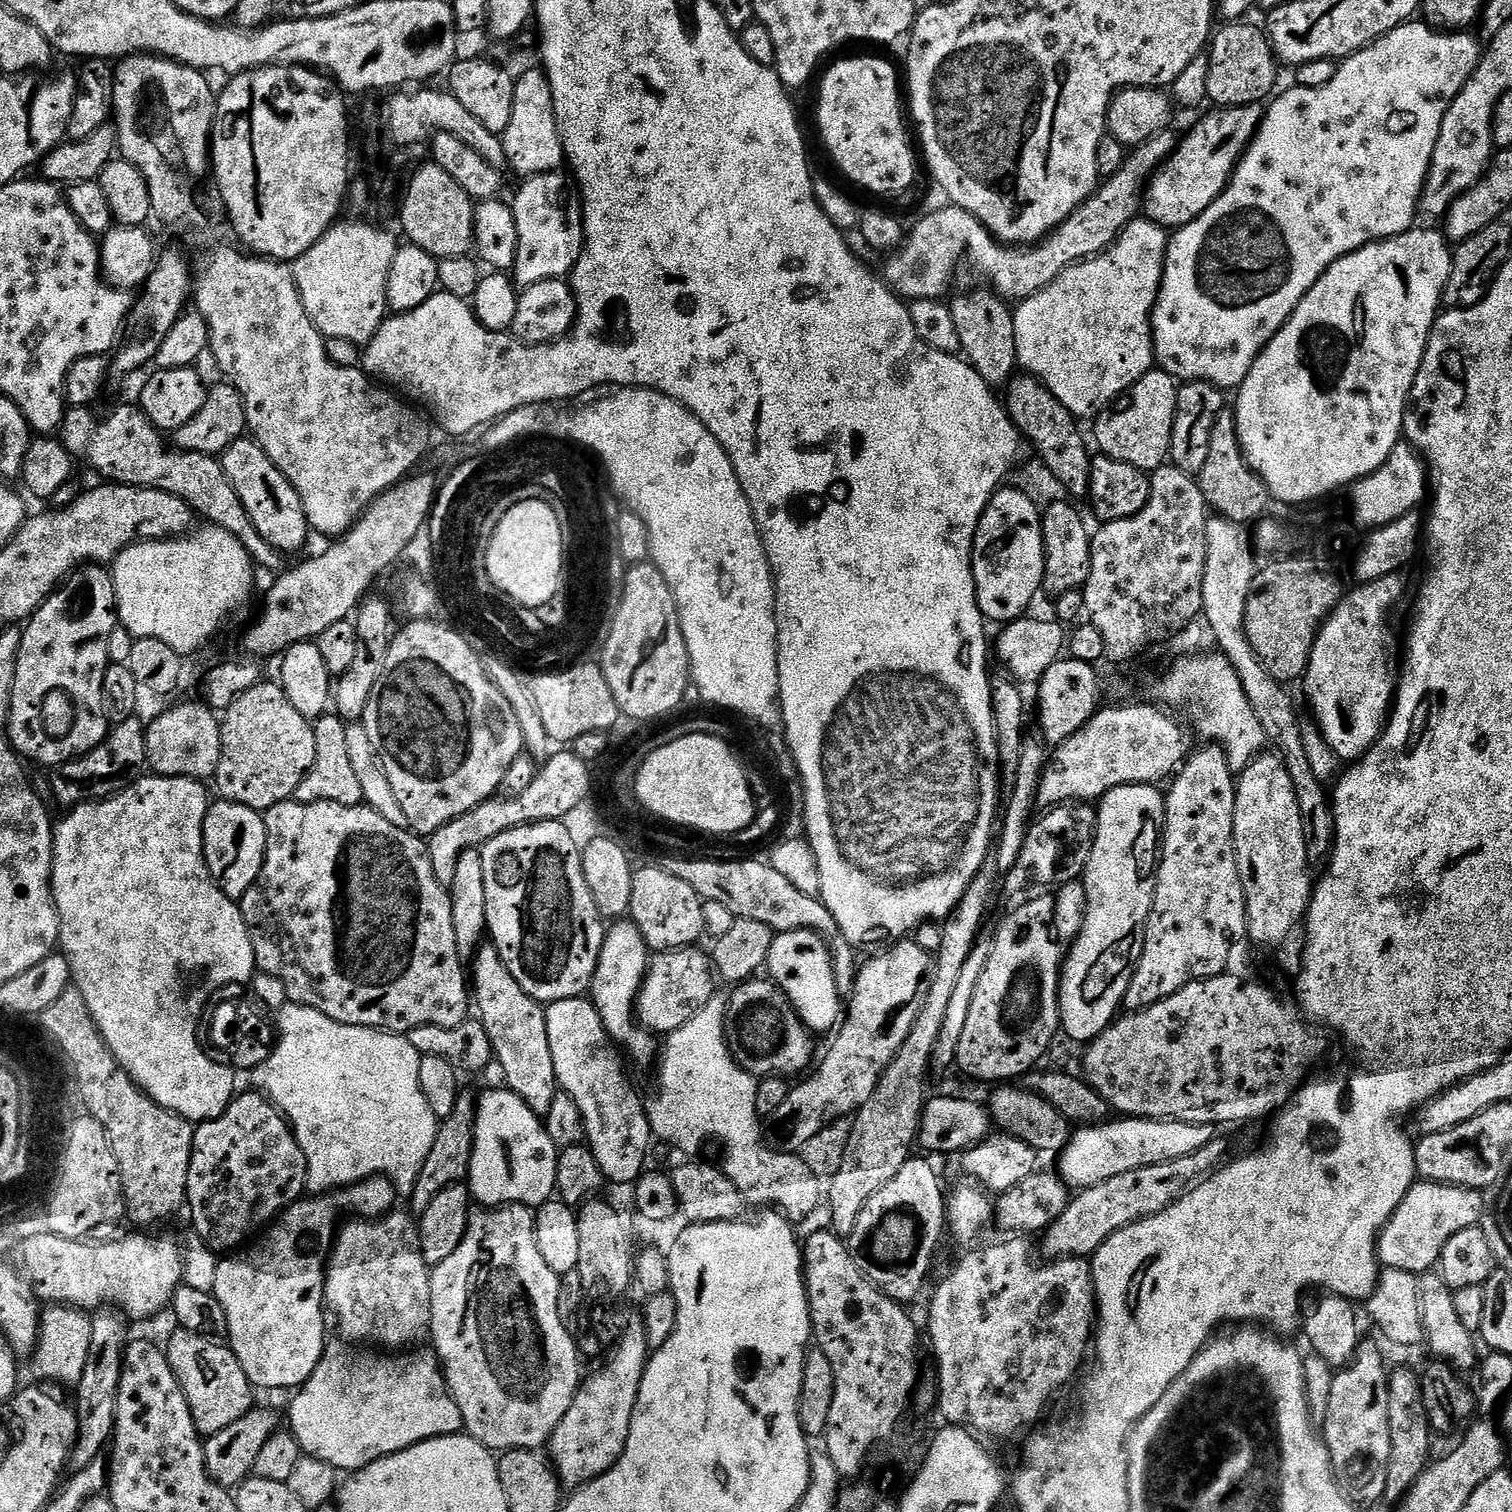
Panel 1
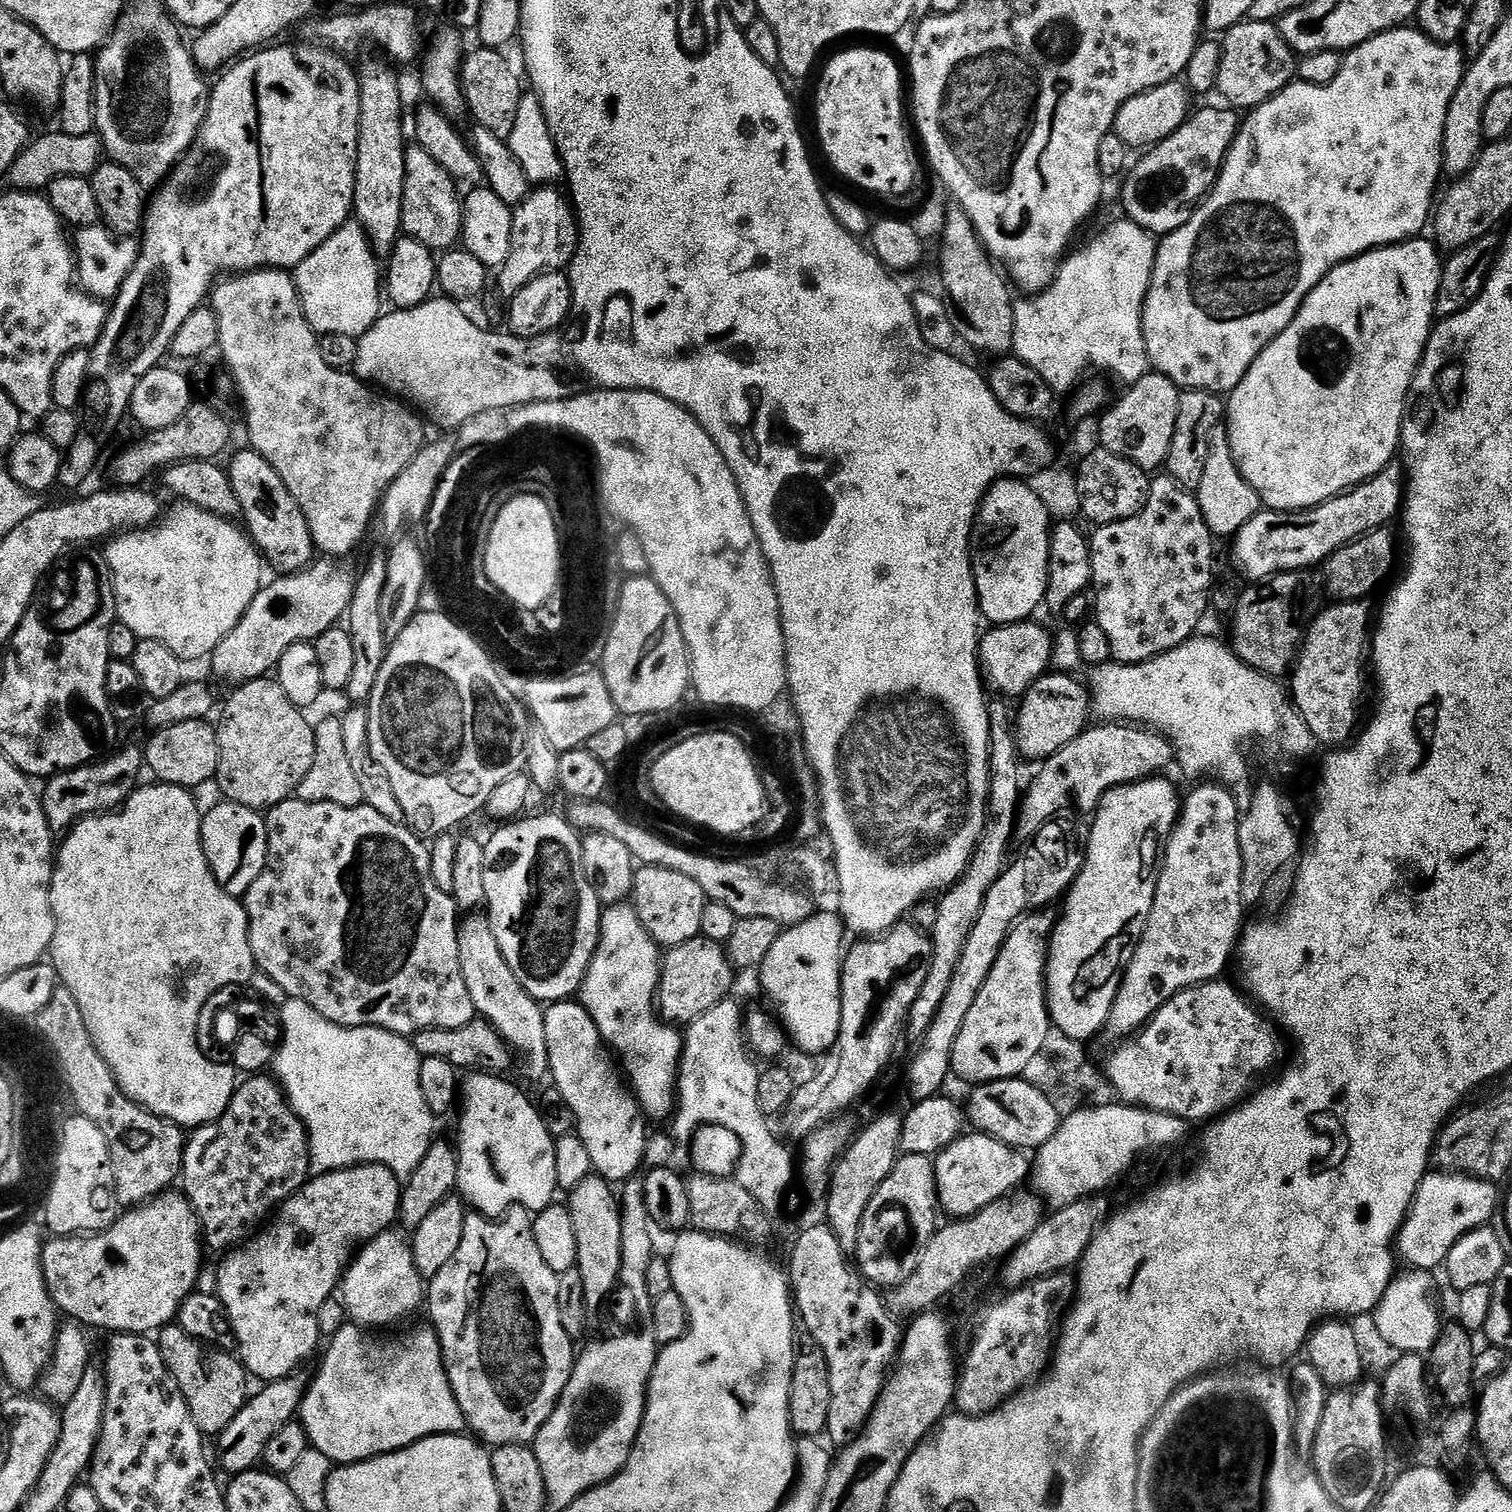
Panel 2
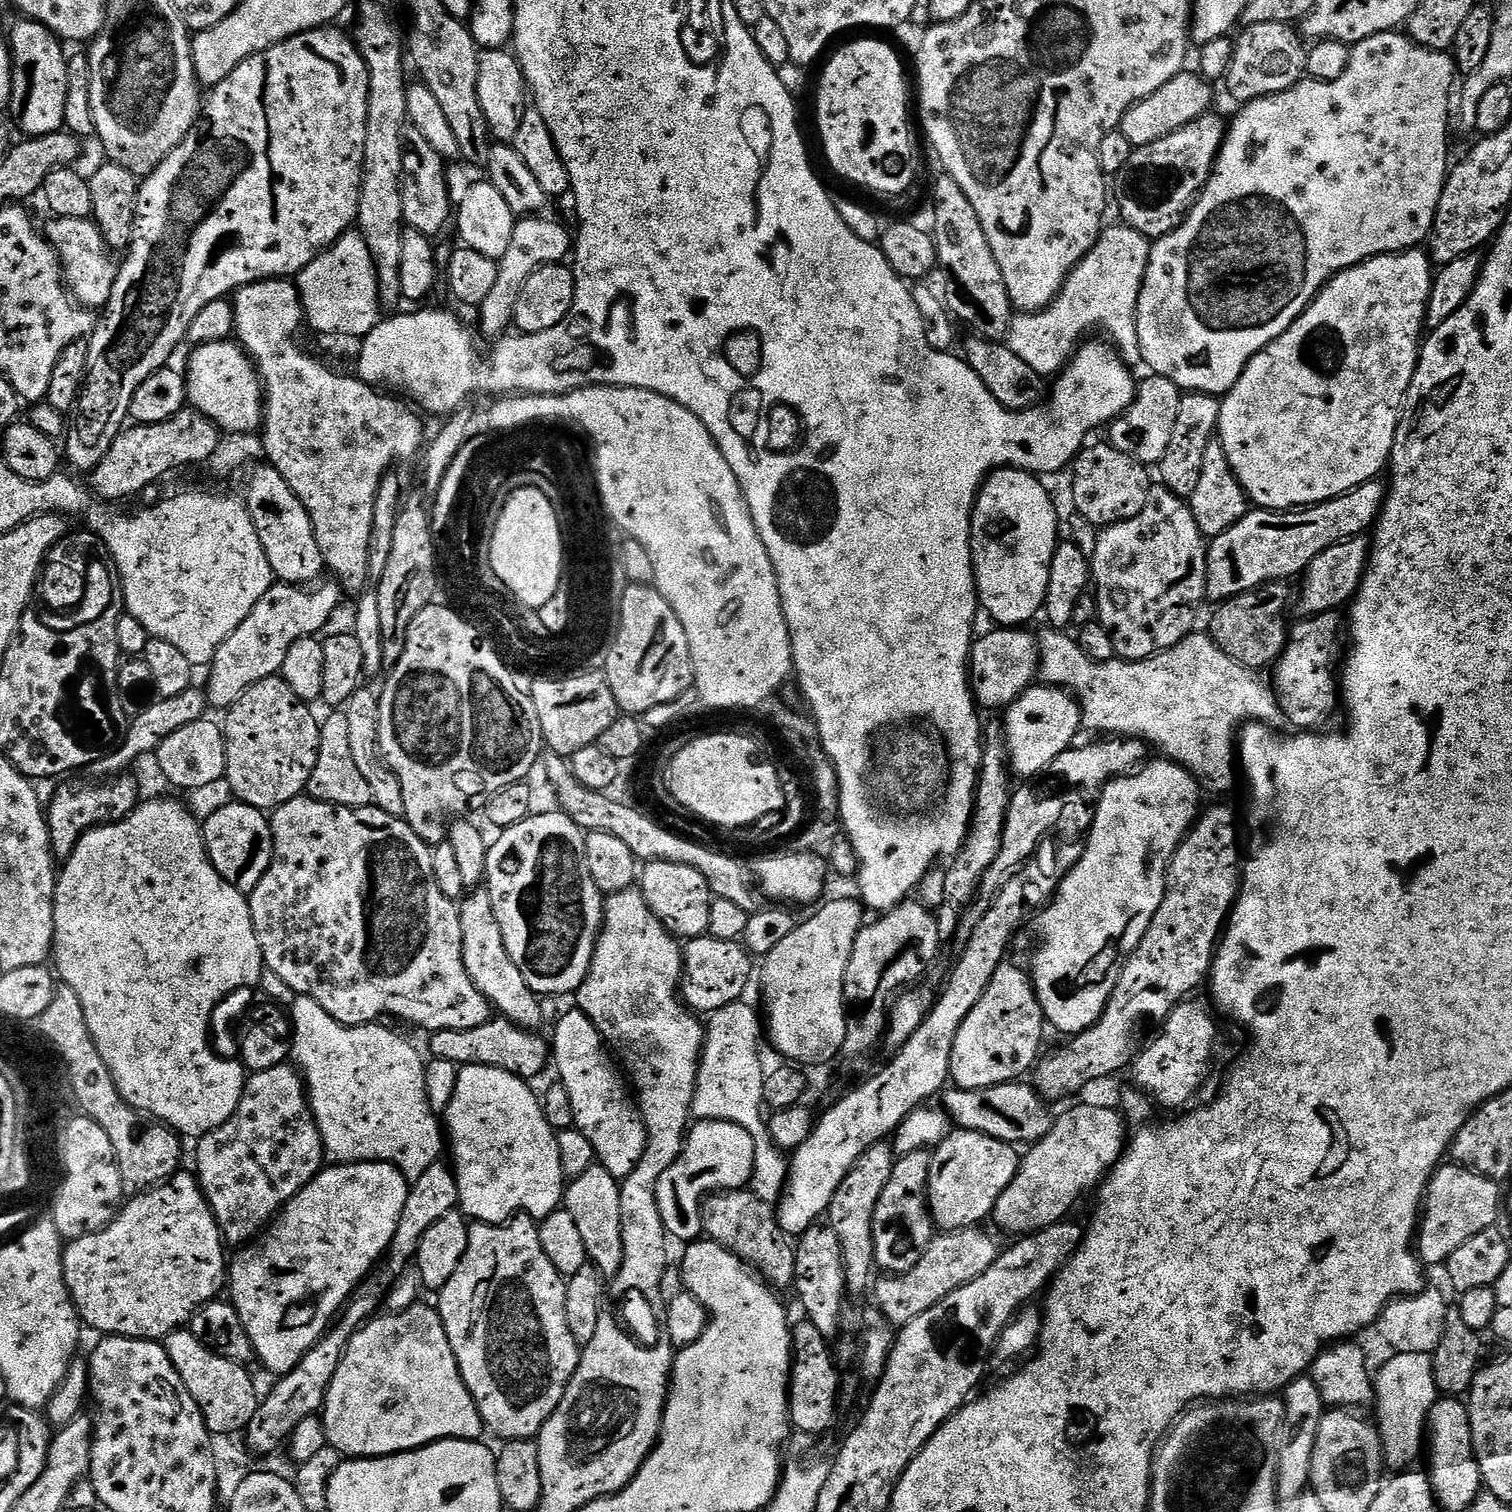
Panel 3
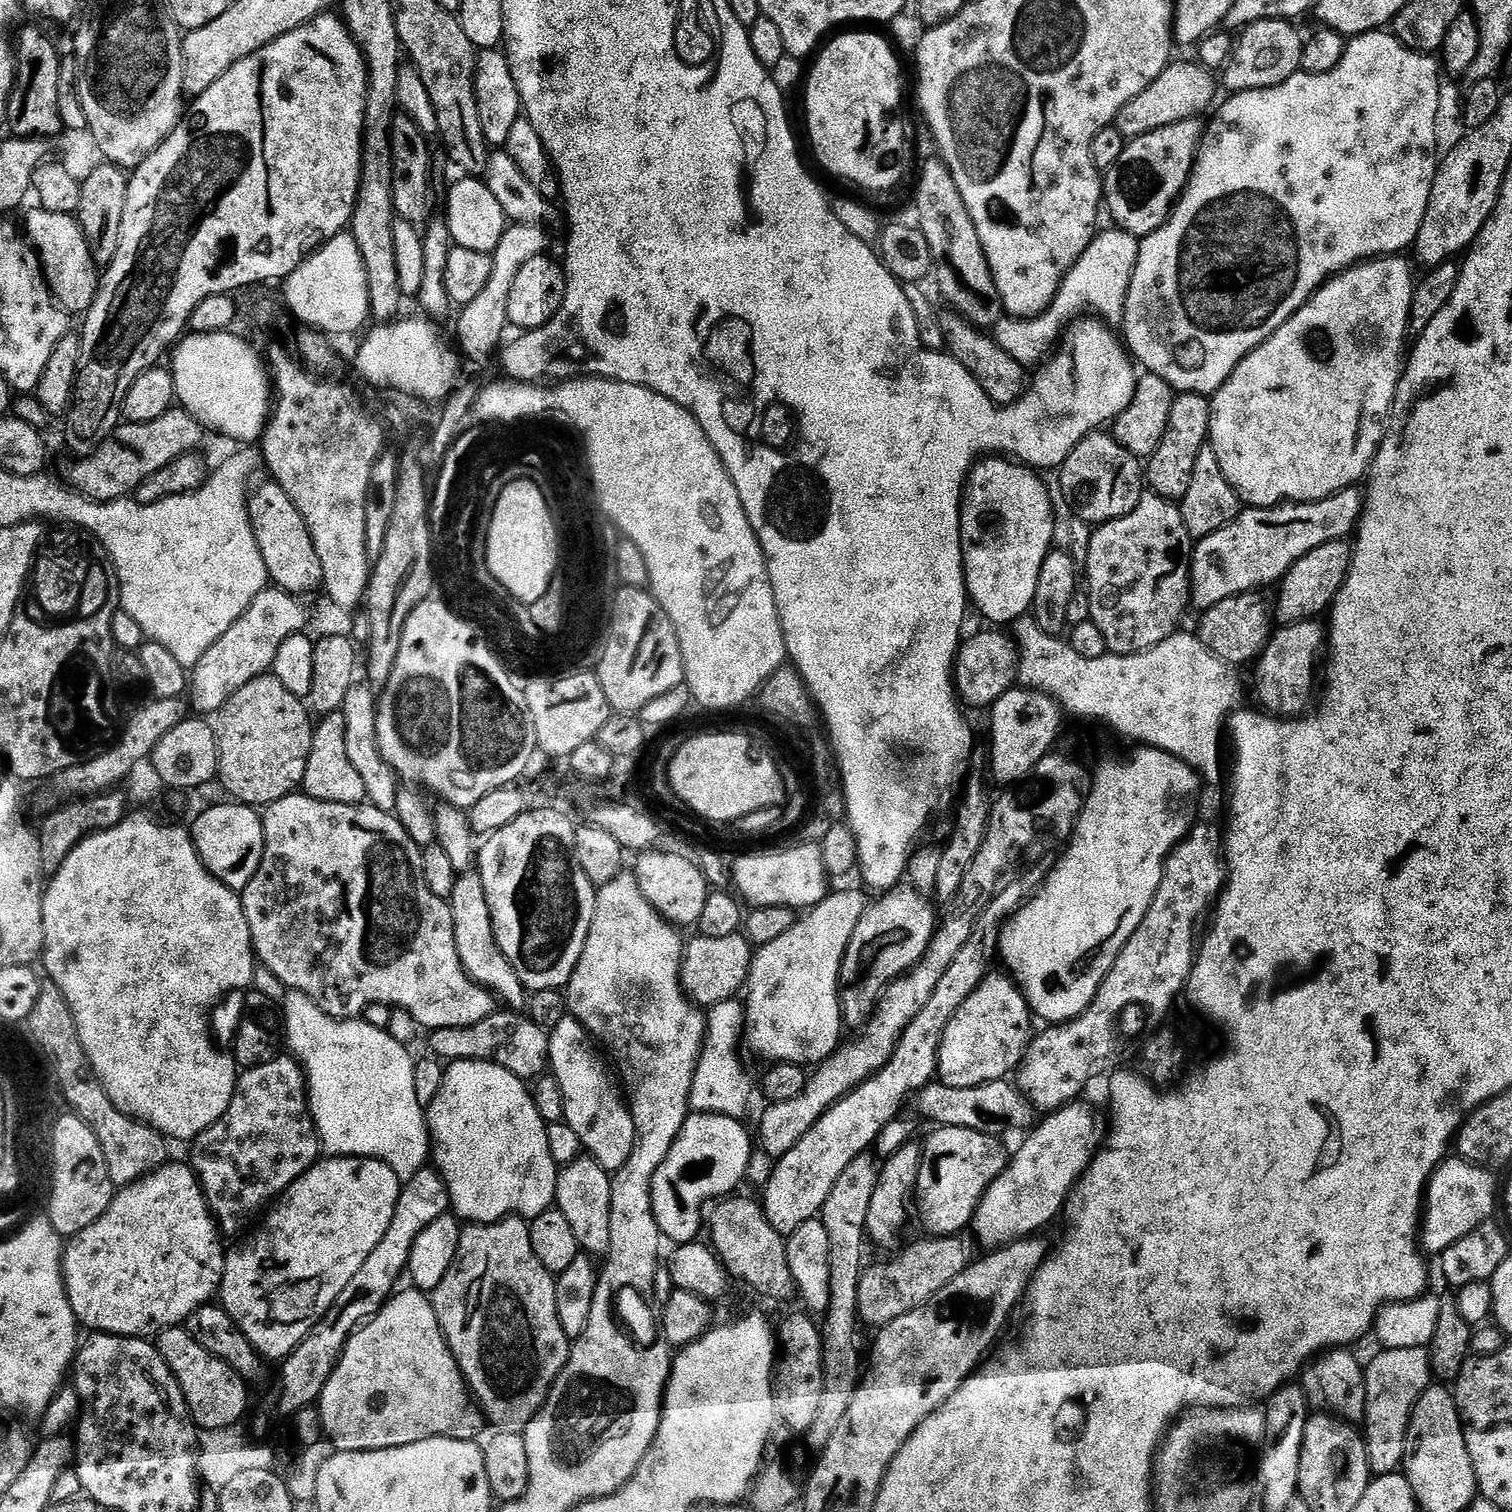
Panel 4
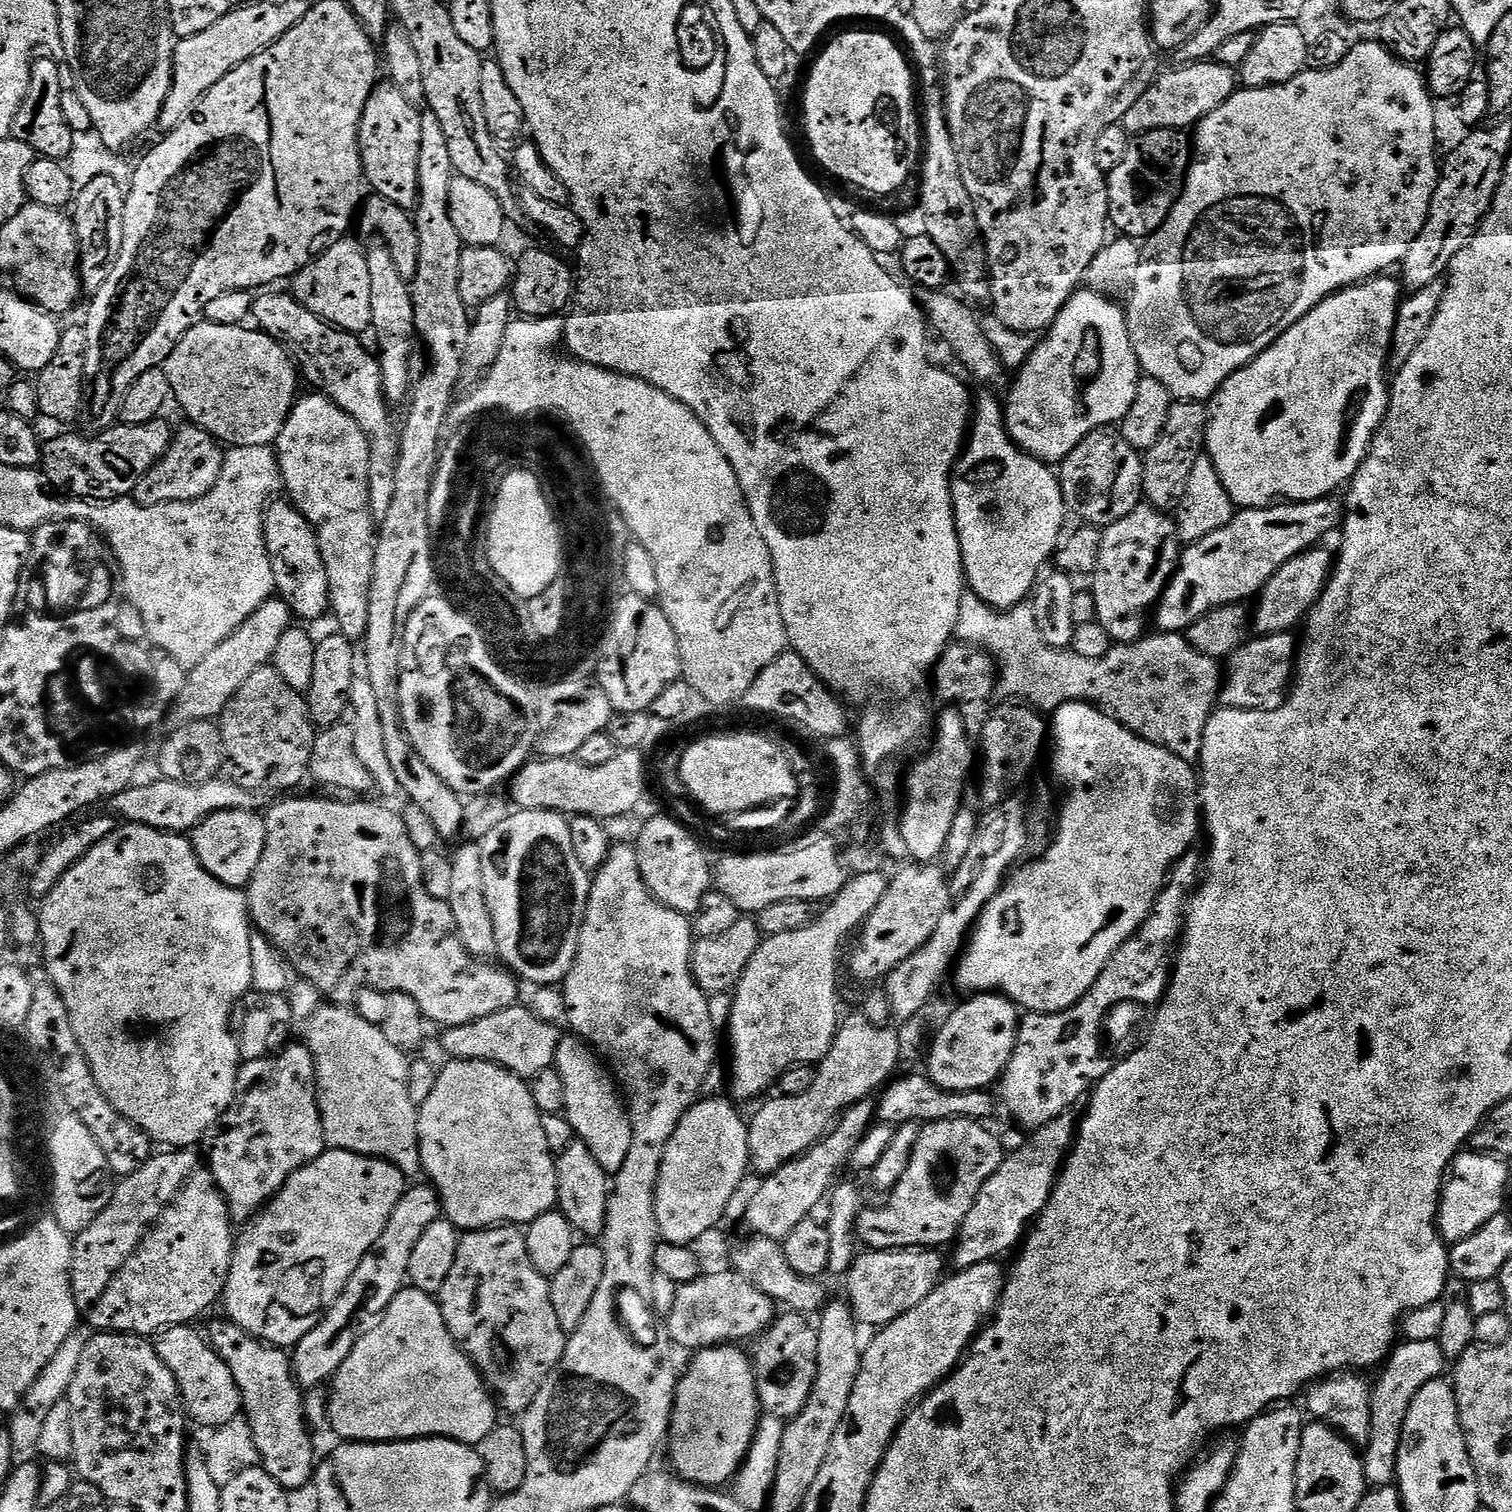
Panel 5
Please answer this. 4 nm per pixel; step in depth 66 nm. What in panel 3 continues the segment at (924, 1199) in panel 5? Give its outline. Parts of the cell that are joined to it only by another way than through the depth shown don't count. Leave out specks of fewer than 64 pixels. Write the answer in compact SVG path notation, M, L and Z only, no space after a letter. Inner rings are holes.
M949 1131L940 1144L931 1153L932 1165L928 1175L928 1207L932 1213L932 1222L937 1229L953 1232L959 1228L972 1228L979 1225L980 1220L987 1221L992 1215L992 1207L998 1198L1014 1182L1020 1173L1021 1153L1015 1147L998 1138L990 1138L981 1132Z

